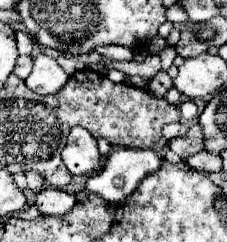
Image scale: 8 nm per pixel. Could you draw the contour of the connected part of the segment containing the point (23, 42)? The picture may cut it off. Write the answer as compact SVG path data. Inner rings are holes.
M16 31L16 41L18 41L18 53L20 55L30 55L34 53L34 41L28 33L24 31Z

